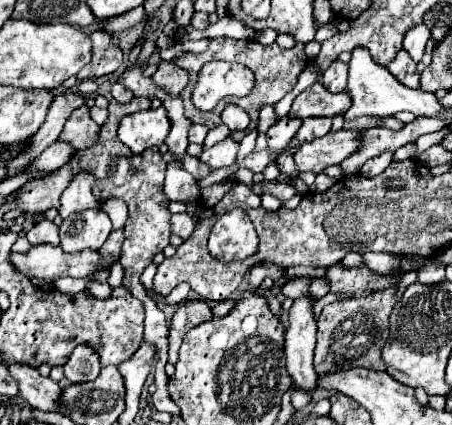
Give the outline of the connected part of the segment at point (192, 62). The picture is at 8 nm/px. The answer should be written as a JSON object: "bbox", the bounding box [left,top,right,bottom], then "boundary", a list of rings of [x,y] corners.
{"bbox":[176,38,308,130],"boundary":[[[214,38],[214,40],[210,42],[210,46],[208,46],[206,52],[202,52],[202,54],[192,54],[192,52],[190,52],[190,54],[182,56],[180,60],[176,60],[176,66],[182,68],[182,70],[188,70],[188,74],[190,74],[188,86],[180,92],[180,98],[184,100],[184,108],[186,108],[186,118],[192,120],[192,122],[198,122],[198,124],[206,124],[208,128],[216,128],[216,126],[222,124],[222,120],[220,120],[222,110],[218,108],[218,112],[208,112],[208,114],[206,114],[206,112],[196,110],[196,108],[192,106],[192,100],[190,100],[190,92],[192,92],[192,88],[194,88],[194,80],[196,80],[196,76],[198,76],[198,70],[200,70],[202,64],[208,62],[208,60],[242,62],[244,66],[248,66],[248,68],[256,74],[256,86],[254,86],[250,98],[234,98],[234,104],[248,112],[248,116],[250,116],[250,126],[248,126],[248,128],[250,128],[250,130],[254,130],[254,128],[258,126],[258,112],[260,112],[260,108],[262,108],[264,104],[276,104],[276,102],[280,102],[280,100],[292,90],[292,86],[296,84],[300,72],[302,72],[302,70],[306,68],[306,64],[308,64],[308,58],[306,58],[306,54],[304,54],[304,44],[296,44],[294,48],[284,50],[284,48],[280,48],[276,42],[270,44],[270,46],[262,46],[262,44],[254,42],[254,40],[234,40],[234,38]]]}

